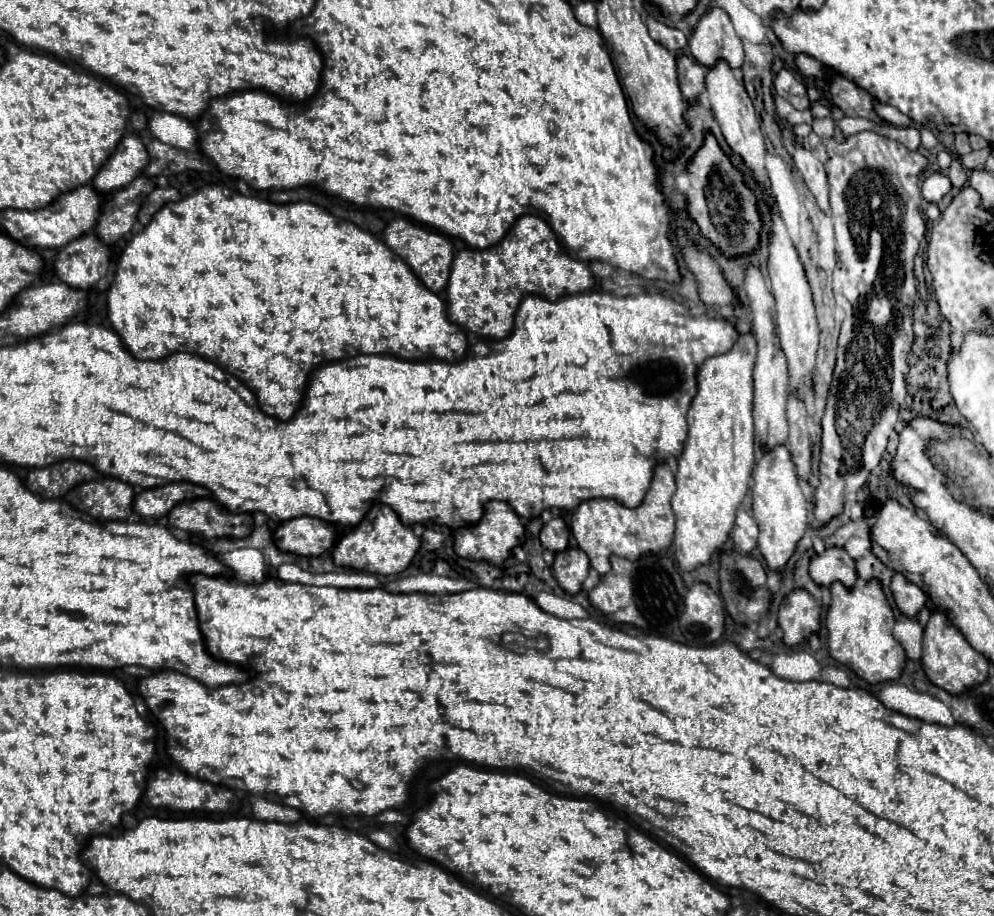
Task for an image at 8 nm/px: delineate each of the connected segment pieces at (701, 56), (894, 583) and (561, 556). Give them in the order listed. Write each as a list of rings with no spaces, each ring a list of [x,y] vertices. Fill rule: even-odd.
[[[713,8],[699,20],[689,40],[689,54],[705,68],[713,68],[717,60],[725,60],[733,70],[741,68],[743,44],[737,38],[731,18],[725,10]]]
[[[895,574],[891,580],[891,592],[895,598],[897,608],[901,610],[901,614],[915,618],[917,612],[925,606],[927,602],[927,594],[915,586],[913,582],[909,582],[903,574]]]
[[[565,548],[561,552],[555,552],[553,574],[565,592],[577,594],[587,578],[587,572],[589,558],[581,548]]]

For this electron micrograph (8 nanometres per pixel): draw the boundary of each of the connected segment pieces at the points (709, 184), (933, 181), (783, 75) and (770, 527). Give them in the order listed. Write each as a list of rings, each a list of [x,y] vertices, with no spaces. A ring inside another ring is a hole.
[[[707,134],[705,144],[697,150],[693,162],[687,168],[691,178],[691,190],[687,192],[687,212],[699,224],[701,234],[721,248],[725,256],[739,256],[757,248],[761,220],[753,190],[745,184],[743,174],[735,170],[733,164],[729,166],[729,160],[725,158],[727,156],[721,152],[715,136]],[[723,164],[727,164],[727,168]]]
[[[935,172],[935,174],[925,178],[925,182],[921,186],[921,192],[923,192],[923,198],[927,202],[937,204],[947,192],[951,192],[951,182],[943,172]]]
[[[780,70],[775,77],[775,93],[781,98],[785,98],[787,102],[793,104],[793,108],[797,110],[805,110],[811,106],[809,98],[807,98],[807,87],[801,80],[797,80],[789,70]]]
[[[779,444],[763,454],[753,470],[753,516],[759,524],[759,550],[771,570],[781,572],[797,542],[807,530],[807,500],[801,492],[795,464],[785,444]]]

